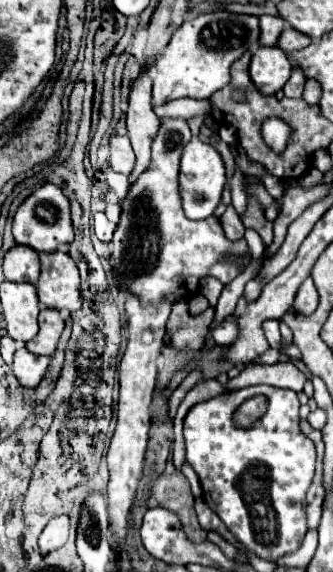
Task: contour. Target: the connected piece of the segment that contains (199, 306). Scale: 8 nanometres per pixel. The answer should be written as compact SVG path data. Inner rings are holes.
M198 294L188 301L190 314L199 315L209 308L209 302L205 296Z

